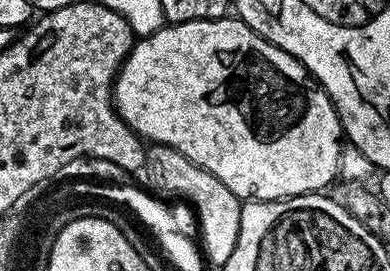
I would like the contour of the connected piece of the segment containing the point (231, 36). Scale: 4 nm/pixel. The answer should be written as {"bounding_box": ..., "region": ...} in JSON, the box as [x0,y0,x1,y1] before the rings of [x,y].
{"bounding_box":[113,17,345,201],"region":[[[238,17],[173,23],[165,25],[157,33],[140,38],[127,54],[127,60],[123,62],[123,68],[115,78],[113,98],[116,111],[135,130],[140,139],[161,147],[177,149],[182,155],[189,157],[189,161],[201,165],[201,169],[213,173],[213,177],[229,185],[229,189],[240,201],[274,201],[290,199],[293,195],[319,193],[330,188],[339,175],[339,156],[343,154],[345,143],[341,138],[339,114],[336,113],[327,92],[316,83],[303,64],[298,63],[289,53],[285,53],[285,49],[262,39],[248,23]]]}

